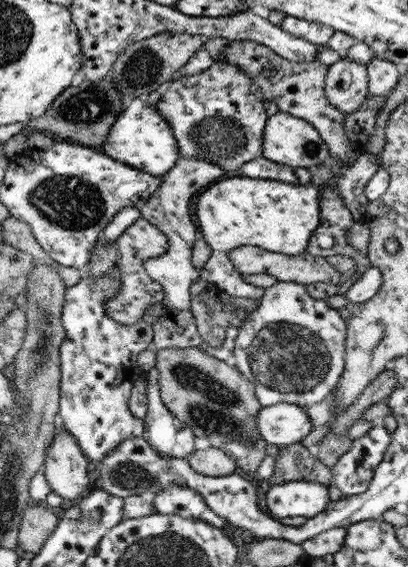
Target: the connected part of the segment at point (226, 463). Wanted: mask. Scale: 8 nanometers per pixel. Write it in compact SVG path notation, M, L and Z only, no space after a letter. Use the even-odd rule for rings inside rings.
M212 446L205 450L194 451L186 461L197 473L212 477L234 474L237 468L237 464L229 455Z

